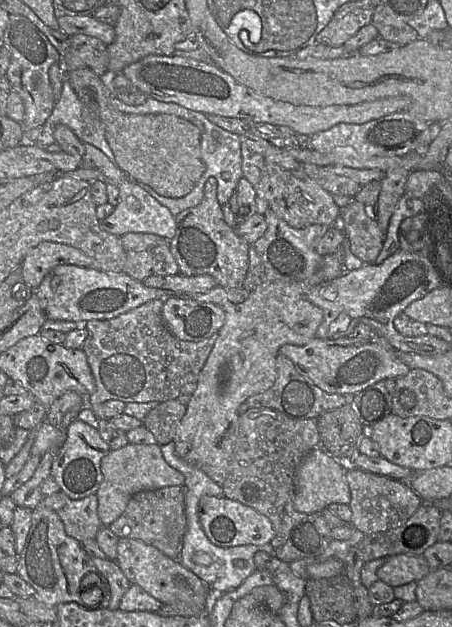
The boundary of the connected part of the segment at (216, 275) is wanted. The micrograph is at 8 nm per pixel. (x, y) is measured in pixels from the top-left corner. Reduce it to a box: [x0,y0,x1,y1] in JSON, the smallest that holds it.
[168,177,249,288]

